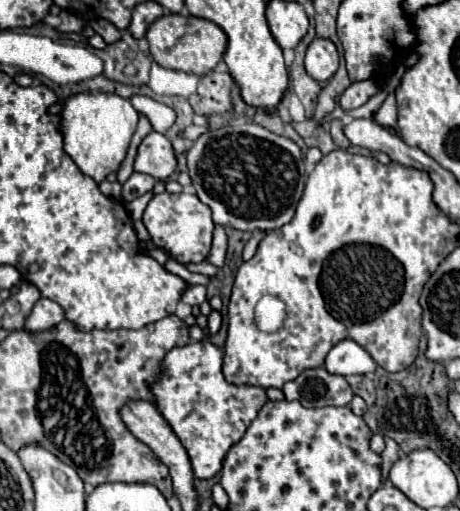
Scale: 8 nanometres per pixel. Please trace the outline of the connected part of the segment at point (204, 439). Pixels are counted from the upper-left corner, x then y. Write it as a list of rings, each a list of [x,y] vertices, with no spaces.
[[[202,339],[166,353],[160,379],[150,383],[154,405],[188,451],[196,479],[212,479],[222,471],[226,453],[242,439],[260,407],[268,401],[266,389],[254,385],[232,385],[222,375],[222,351]]]

